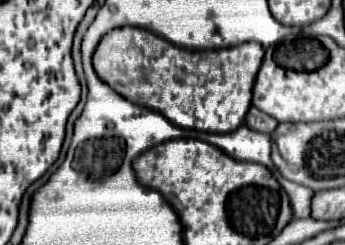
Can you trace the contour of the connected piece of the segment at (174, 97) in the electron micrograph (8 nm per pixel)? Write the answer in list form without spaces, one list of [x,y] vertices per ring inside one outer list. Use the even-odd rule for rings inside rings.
[[[135,26],[111,30],[93,54],[99,78],[123,98],[163,114],[179,128],[201,132],[233,132],[245,122],[261,62],[263,48],[257,42],[225,50],[185,50]]]

